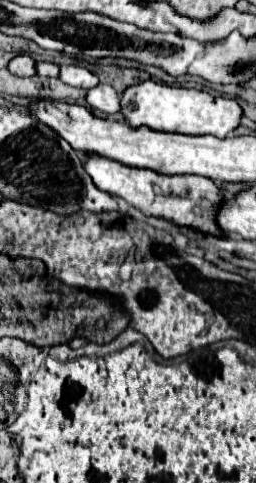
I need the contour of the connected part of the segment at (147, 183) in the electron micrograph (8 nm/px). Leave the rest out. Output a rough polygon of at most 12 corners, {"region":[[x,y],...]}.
{"region":[[87,154],[99,190],[145,216],[221,234],[209,178],[165,176]]}

